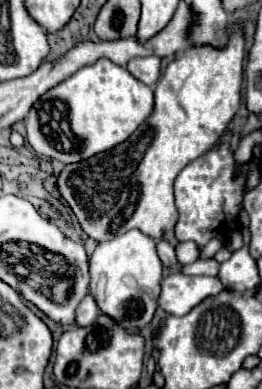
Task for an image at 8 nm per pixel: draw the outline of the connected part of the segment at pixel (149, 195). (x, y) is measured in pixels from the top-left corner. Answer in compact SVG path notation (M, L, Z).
M235 24L235 32L229 36L229 44L223 50L201 46L191 46L183 56L175 58L163 78L155 88L155 112L147 118L131 138L115 146L113 150L91 156L83 162L67 164L57 176L57 188L65 202L71 206L77 216L83 232L97 240L105 242L117 234L125 234L131 228L141 230L143 234L163 240L163 234L169 234L177 222L177 208L173 202L173 182L177 174L195 158L205 154L217 144L217 138L233 120L233 114L239 108L239 92L243 82L243 32L241 24Z

